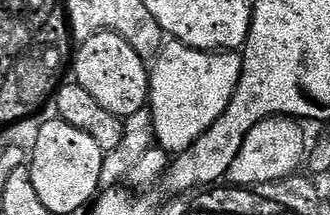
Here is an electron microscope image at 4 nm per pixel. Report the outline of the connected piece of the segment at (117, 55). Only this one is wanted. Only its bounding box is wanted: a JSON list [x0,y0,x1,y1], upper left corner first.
[73,31,149,119]

